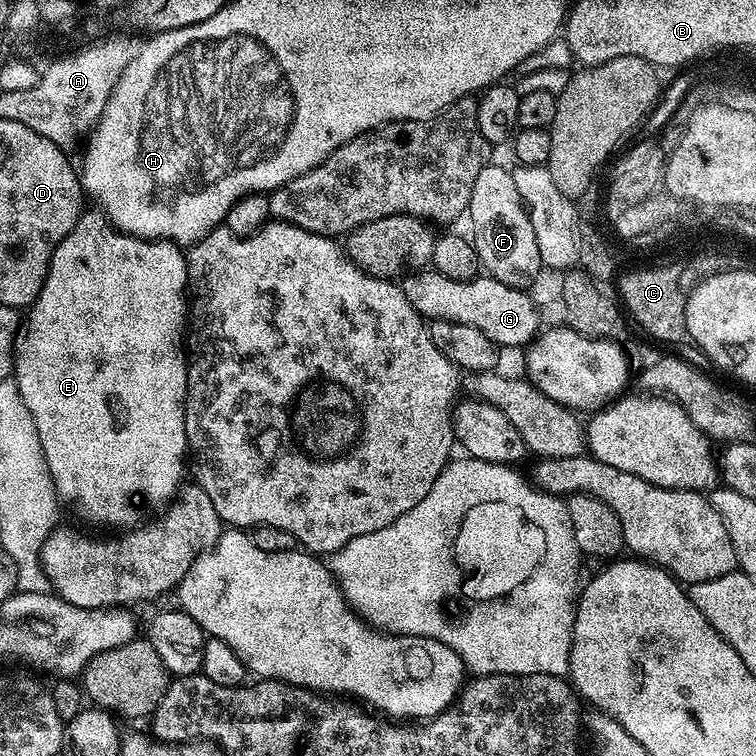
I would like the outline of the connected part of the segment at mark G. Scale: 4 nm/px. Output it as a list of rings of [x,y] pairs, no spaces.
[[[416,270],[405,275],[402,287],[410,306],[429,321],[449,320],[450,322],[466,322],[466,326],[478,326],[486,338],[508,348],[527,345],[537,333],[536,308],[527,296],[528,292],[509,288],[489,274],[481,274],[474,280],[458,282],[454,278],[446,278],[435,270]]]

